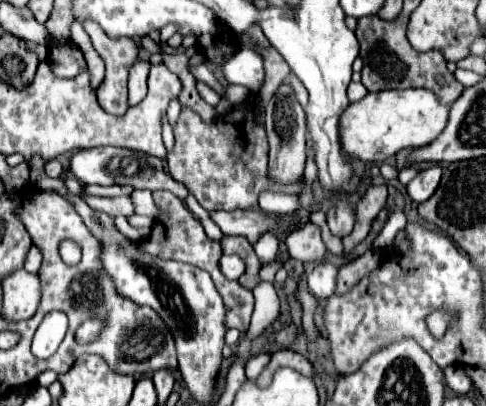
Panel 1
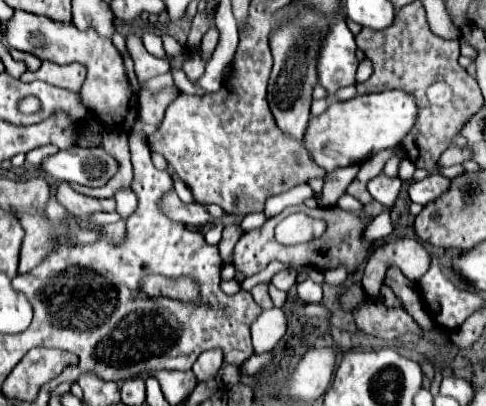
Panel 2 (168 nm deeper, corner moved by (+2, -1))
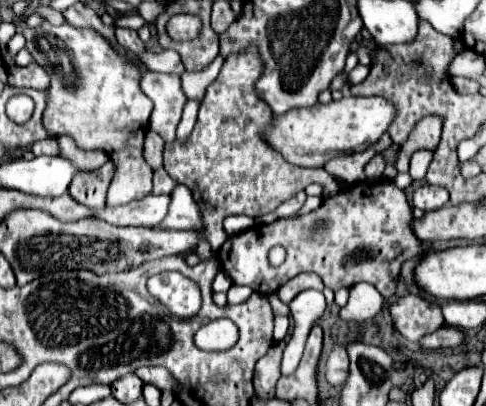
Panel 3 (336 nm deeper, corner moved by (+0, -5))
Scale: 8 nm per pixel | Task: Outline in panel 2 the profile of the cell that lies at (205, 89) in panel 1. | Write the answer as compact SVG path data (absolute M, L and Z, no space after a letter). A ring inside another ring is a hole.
M199 51L187 53L187 57L185 57L185 61L183 61L183 71L185 71L185 75L189 77L189 81L191 81L193 85L197 83L197 79L201 79L203 69L205 69L205 61L199 57Z

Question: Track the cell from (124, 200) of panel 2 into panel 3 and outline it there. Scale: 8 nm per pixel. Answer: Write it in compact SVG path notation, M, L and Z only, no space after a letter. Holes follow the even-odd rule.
M43 23L41 27L25 29L23 35L33 61L45 67L51 77L51 85L45 91L49 95L43 111L45 129L53 137L69 135L85 151L101 149L111 157L115 175L107 193L109 207L149 195L153 171L143 159L143 139L149 129L153 101L139 89L141 69L115 53L107 39L93 29L77 29L67 23L59 27Z

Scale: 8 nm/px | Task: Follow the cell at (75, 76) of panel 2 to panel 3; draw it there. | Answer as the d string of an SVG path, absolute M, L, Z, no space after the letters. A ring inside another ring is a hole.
M31 63L27 67L13 67L13 69L9 69L9 85L45 91L49 87L49 75L37 63Z

